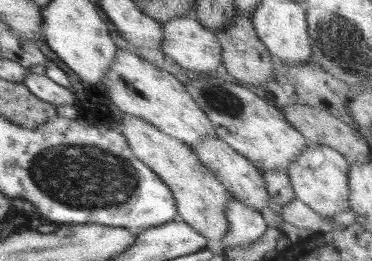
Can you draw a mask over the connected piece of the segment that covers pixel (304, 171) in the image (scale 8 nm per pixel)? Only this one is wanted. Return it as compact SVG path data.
M309 143L307 148L297 156L286 174L297 199L308 205L315 213L322 216L335 215L350 209L347 187L347 175L350 163L335 149L325 145Z

